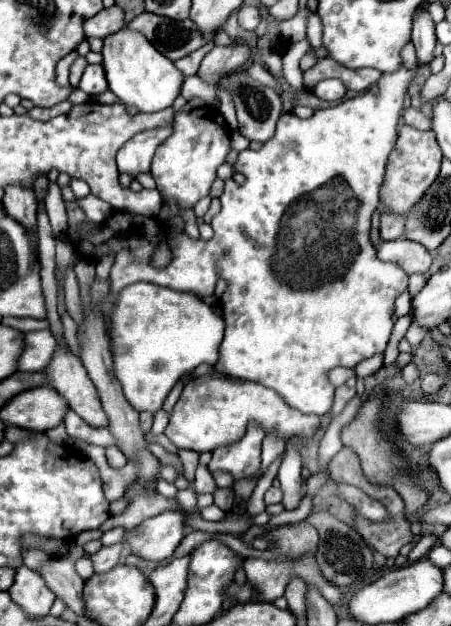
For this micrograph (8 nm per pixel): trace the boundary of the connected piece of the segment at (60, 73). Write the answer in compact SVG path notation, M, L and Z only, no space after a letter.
M71 52L71 54L67 54L65 58L61 58L59 62L57 62L57 70L55 70L55 82L57 84L61 84L61 86L69 86L69 66L71 66L71 62L77 58L77 54L75 52Z

